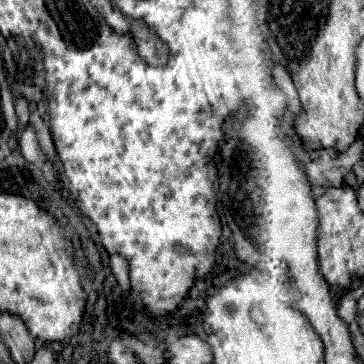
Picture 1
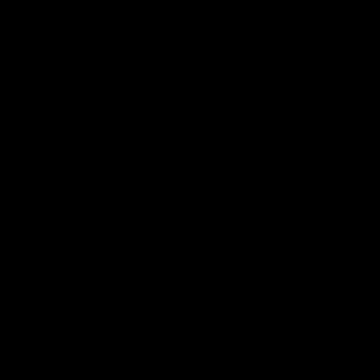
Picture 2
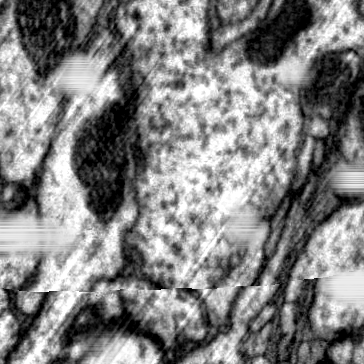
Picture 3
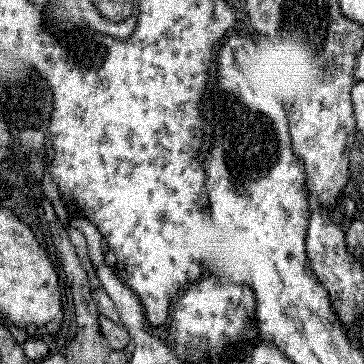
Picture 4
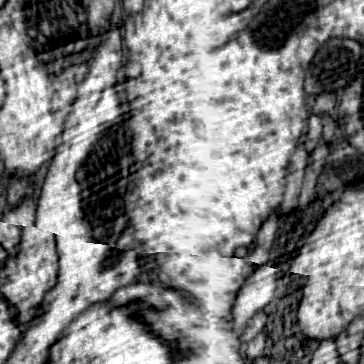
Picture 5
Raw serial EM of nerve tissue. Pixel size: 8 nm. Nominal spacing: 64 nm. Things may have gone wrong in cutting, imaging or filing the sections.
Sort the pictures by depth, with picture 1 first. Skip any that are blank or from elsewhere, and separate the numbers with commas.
1, 5, 3, 4

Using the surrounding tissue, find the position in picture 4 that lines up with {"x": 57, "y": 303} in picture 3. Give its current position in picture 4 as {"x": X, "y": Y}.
{"x": 320, "y": 303}

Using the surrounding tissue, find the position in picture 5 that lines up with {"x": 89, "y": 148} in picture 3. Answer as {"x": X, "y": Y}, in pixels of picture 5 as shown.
{"x": 91, "y": 153}

